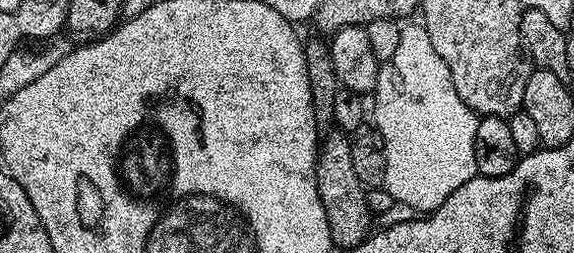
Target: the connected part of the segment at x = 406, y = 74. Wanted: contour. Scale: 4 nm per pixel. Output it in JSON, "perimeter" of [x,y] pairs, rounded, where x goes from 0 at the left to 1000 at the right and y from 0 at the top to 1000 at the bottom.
{"perimeter":[[[733,91],[706,99],[697,134],[697,182],[690,229],[664,257],[659,277],[662,328],[652,344],[648,391],[648,474],[666,545],[666,585],[672,601],[671,747],[695,810],[709,806],[723,822],[723,842],[747,846],[765,822],[808,719],[826,708],[833,660],[826,621],[826,549],[834,462],[794,372],[787,308],[774,229],[753,198],[740,107]]]}

